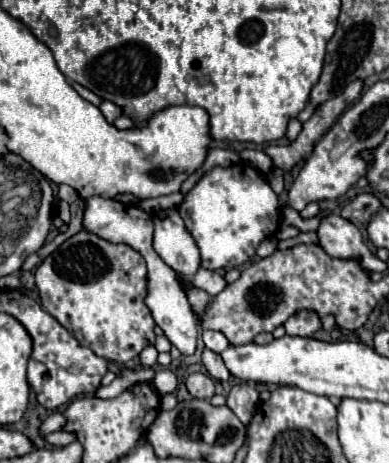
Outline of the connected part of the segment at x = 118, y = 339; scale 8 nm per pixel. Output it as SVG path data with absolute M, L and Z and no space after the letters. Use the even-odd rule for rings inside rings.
M81 231L67 239L57 251L53 251L35 271L35 285L41 297L41 305L47 313L51 313L71 335L85 347L89 347L95 355L115 361L127 363L137 357L147 345L155 343L155 321L151 311L145 305L147 297L147 267L143 257L131 249L129 245L115 245L101 239L95 233Z

